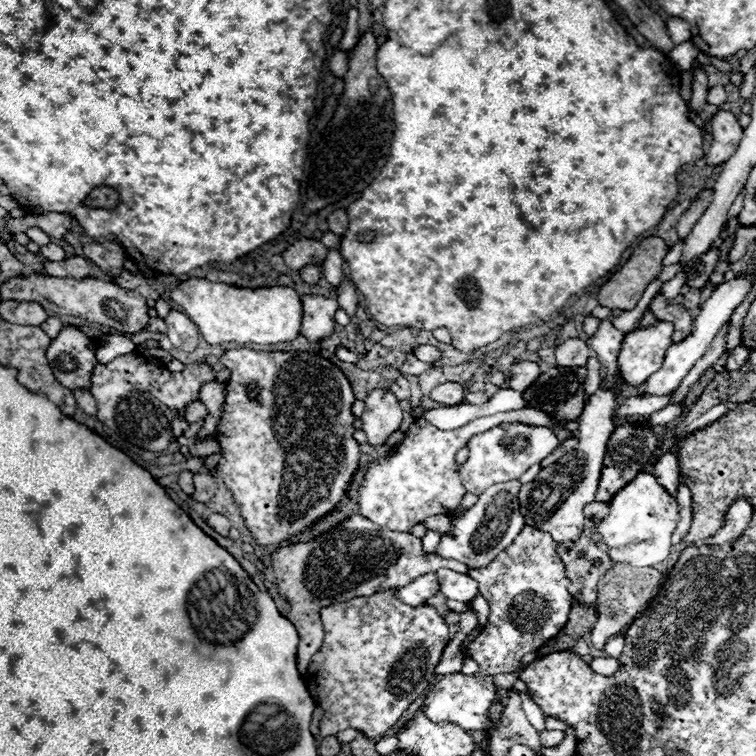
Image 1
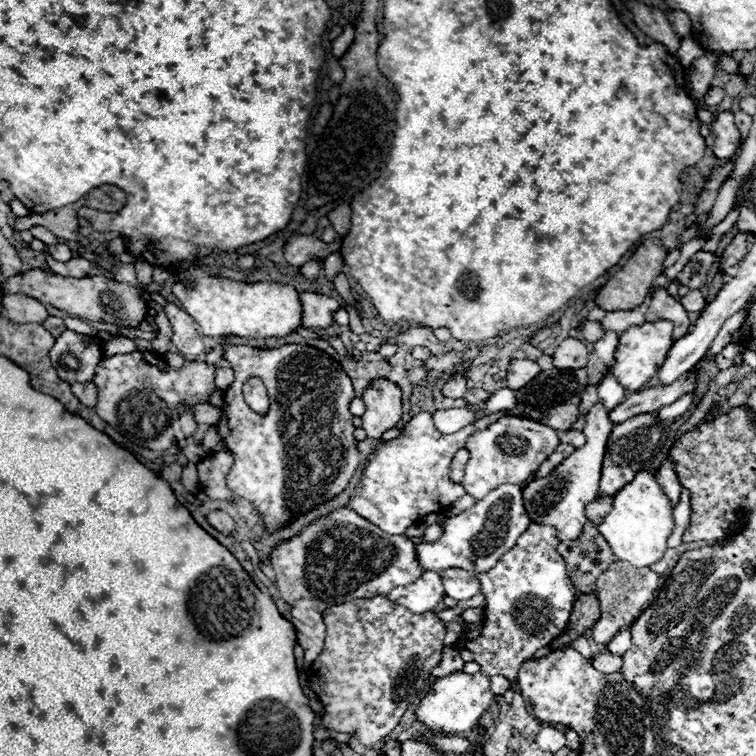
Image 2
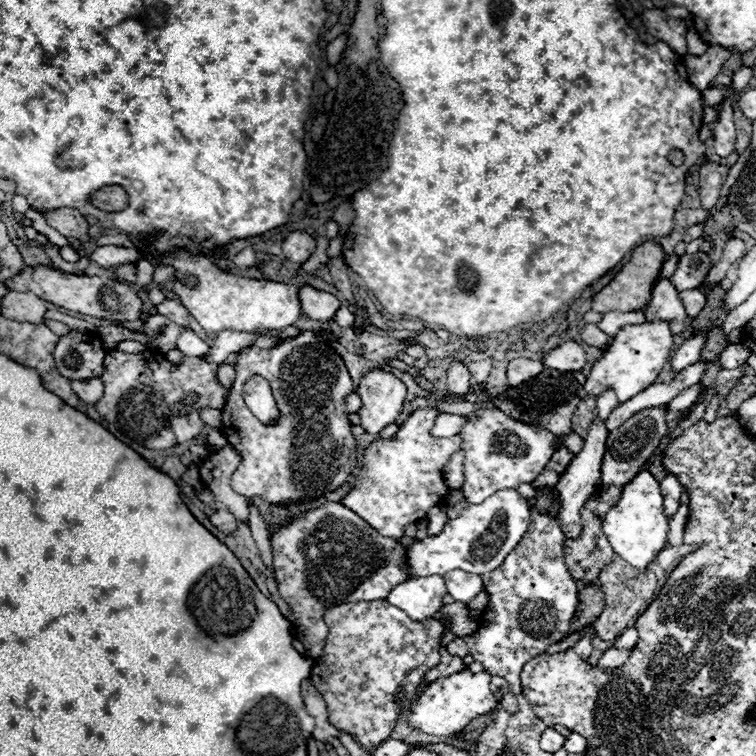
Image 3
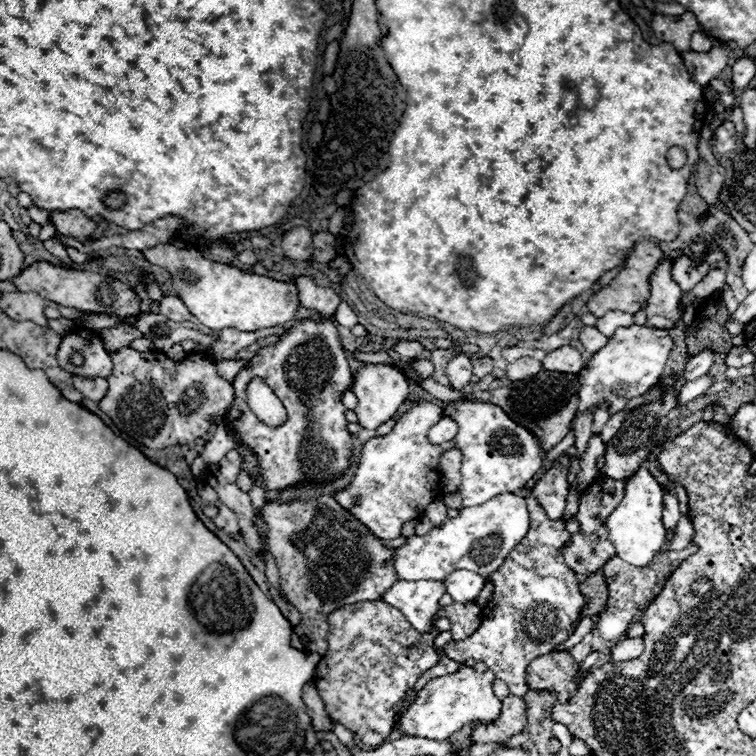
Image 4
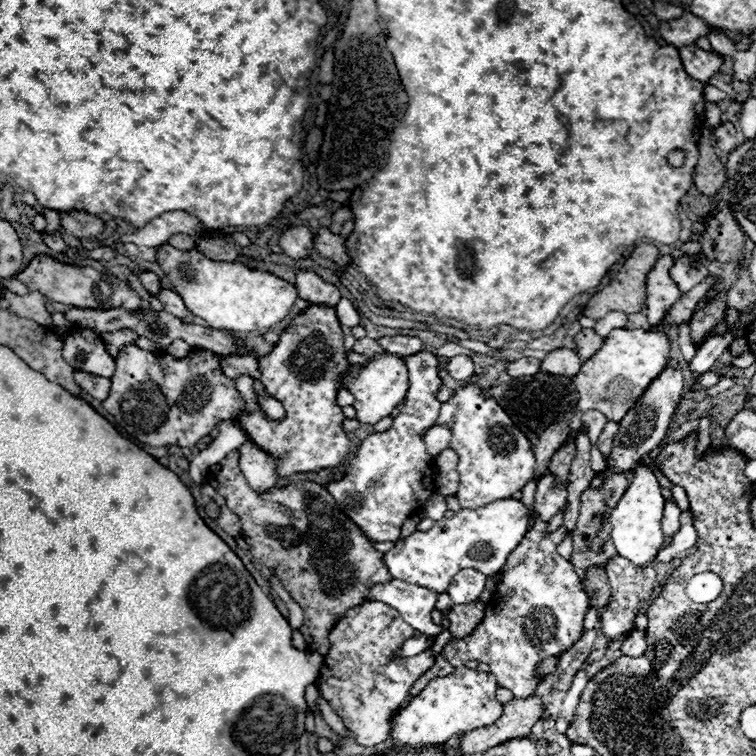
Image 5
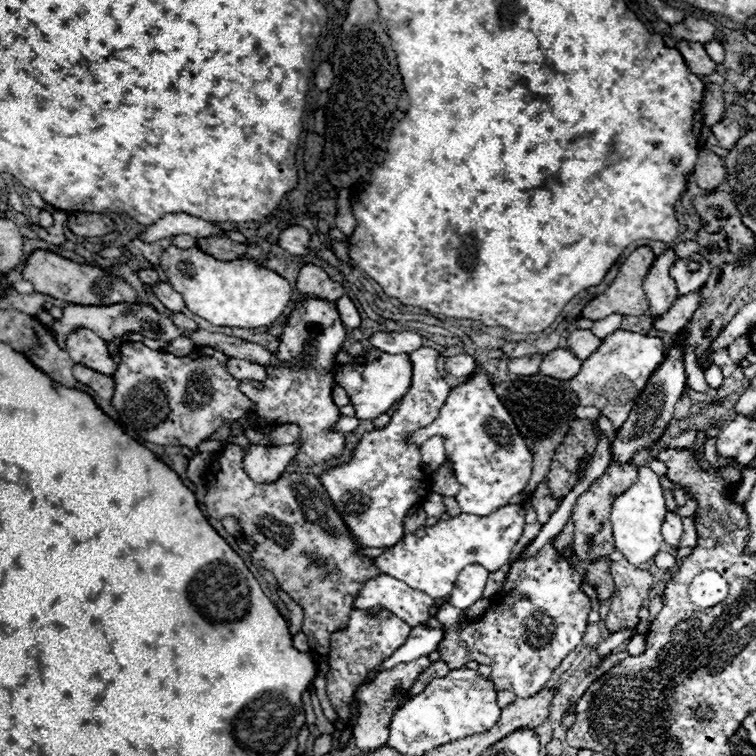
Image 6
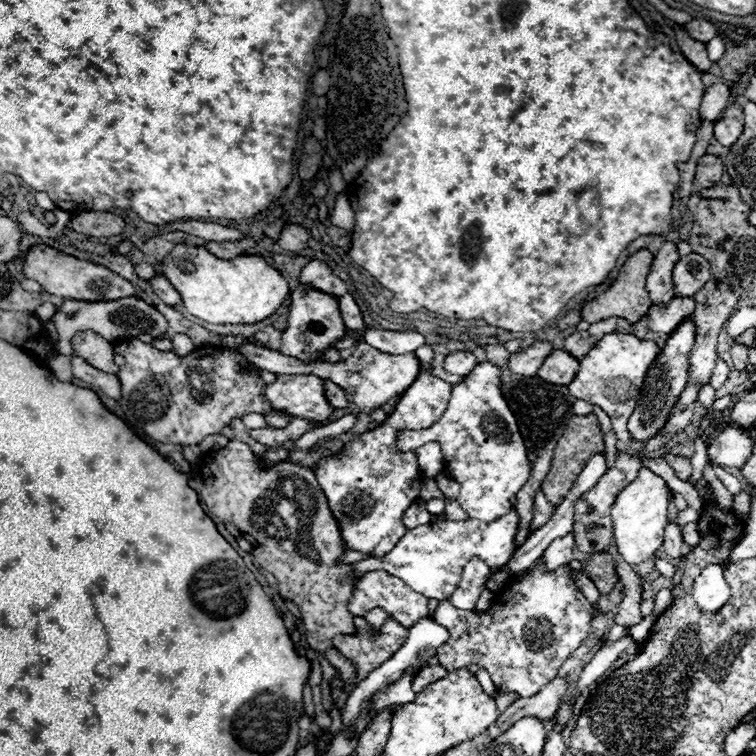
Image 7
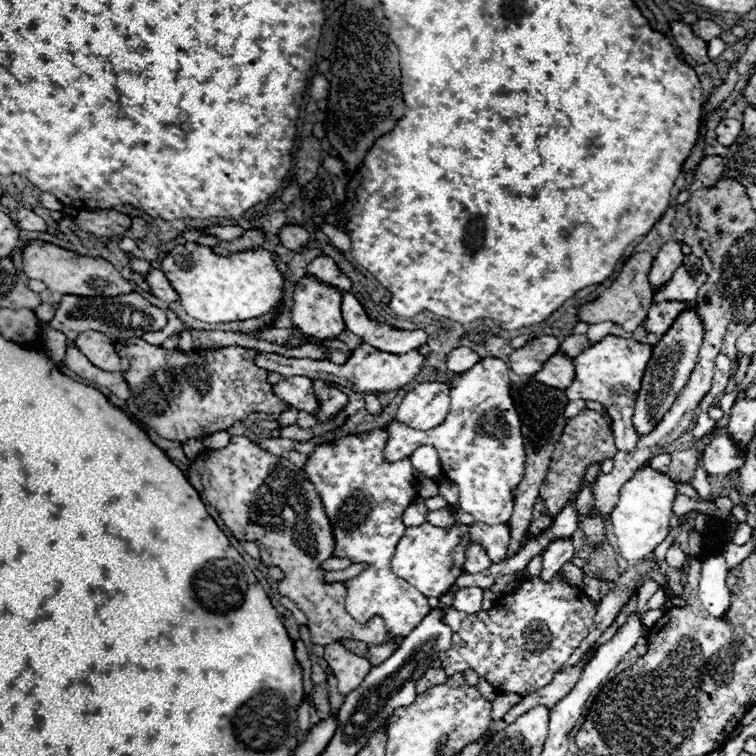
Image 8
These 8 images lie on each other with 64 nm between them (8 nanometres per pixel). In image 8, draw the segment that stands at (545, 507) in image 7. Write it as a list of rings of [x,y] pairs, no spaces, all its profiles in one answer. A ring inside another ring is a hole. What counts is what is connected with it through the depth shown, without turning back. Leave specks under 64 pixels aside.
[[[536,500],[536,508],[534,508],[534,520],[532,520],[532,524],[530,524],[530,536],[540,536],[544,530],[548,530],[550,528],[550,524],[552,524],[552,520],[548,520],[546,516],[542,516],[540,514],[540,510],[542,510],[542,500]]]

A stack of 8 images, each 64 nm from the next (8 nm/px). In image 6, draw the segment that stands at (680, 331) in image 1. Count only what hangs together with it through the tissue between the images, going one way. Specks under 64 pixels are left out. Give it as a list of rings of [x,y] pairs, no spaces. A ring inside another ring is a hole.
[[[672,248],[664,250],[652,264],[646,280],[644,280],[644,292],[650,302],[650,316],[660,316],[668,312],[672,302],[678,298],[676,282],[670,276],[670,266],[676,262],[676,252]]]

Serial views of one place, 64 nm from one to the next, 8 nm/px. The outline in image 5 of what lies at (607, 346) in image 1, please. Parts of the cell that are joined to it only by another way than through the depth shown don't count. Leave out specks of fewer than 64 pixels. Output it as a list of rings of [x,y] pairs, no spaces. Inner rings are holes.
[[[588,410],[590,414],[588,416],[582,416],[582,420],[588,424],[588,430],[590,430],[590,438],[592,438],[592,442],[596,442],[598,440],[598,436],[602,434],[602,430],[604,430],[604,426],[606,426],[606,416],[602,414],[602,412],[598,412],[598,410]]]

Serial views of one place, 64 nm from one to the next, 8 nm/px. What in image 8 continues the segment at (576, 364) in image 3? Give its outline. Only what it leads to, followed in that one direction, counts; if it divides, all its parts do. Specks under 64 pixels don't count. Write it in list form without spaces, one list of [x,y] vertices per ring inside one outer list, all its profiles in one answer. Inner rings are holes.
[[[556,352],[556,356],[552,356],[552,360],[548,360],[548,364],[544,364],[544,368],[534,378],[548,388],[566,390],[574,380],[572,358]]]

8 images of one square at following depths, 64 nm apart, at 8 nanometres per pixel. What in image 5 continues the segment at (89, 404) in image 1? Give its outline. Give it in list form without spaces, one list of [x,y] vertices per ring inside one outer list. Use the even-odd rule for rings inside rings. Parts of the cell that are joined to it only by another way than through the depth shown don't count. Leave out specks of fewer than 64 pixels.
[[[74,370],[76,376],[76,384],[80,384],[82,390],[86,390],[90,396],[98,398],[98,400],[106,400],[110,394],[110,386],[112,382],[104,376],[94,376],[94,374],[86,374],[82,370]]]

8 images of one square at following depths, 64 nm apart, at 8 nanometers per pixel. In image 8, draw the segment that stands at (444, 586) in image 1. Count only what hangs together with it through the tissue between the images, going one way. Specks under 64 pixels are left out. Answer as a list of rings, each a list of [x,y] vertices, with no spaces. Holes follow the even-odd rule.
[[[476,542],[476,550],[468,550],[466,552],[466,562],[464,562],[464,572],[482,572],[484,568],[488,568],[492,564],[492,560],[488,558],[488,552],[484,550],[484,546],[480,542]],[[462,588],[456,592],[456,604],[454,608],[464,614],[478,614],[484,610],[484,598],[482,588]]]

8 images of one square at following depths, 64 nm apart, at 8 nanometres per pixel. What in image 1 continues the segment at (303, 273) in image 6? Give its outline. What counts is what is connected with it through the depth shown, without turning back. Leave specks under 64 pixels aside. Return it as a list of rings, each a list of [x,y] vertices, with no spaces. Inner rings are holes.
[[[302,296],[302,330],[300,334],[308,340],[320,342],[334,330],[334,312],[338,310],[338,302],[324,296]]]

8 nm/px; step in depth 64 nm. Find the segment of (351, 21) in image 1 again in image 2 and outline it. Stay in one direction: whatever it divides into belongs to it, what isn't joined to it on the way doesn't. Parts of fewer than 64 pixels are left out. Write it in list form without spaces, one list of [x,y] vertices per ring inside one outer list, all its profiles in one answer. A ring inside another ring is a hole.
[[[346,26],[344,32],[342,32],[342,34],[332,42],[332,46],[330,46],[332,56],[334,56],[334,58],[340,58],[340,56],[348,50],[348,46],[352,44],[352,40],[354,40],[354,28],[352,28],[352,26]]]

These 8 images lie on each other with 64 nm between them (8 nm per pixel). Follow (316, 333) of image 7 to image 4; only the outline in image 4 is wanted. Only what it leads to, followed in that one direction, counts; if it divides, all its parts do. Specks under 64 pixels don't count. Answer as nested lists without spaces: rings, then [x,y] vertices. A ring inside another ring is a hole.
[[[332,318],[300,320],[274,346],[260,350],[250,360],[250,368],[238,372],[232,382],[236,388],[236,404],[224,420],[236,432],[238,440],[260,458],[266,490],[282,490],[298,482],[330,480],[348,468],[352,436],[346,430],[346,408],[340,402],[340,394],[350,388],[350,382],[352,372]],[[254,376],[260,376],[284,404],[288,418],[282,426],[266,426],[250,410],[246,386]]]

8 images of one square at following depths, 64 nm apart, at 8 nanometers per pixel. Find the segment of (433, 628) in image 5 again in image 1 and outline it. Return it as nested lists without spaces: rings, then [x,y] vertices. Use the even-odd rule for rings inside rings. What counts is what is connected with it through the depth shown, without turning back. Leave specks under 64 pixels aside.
[[[426,574],[426,576],[420,576],[416,578],[412,584],[404,586],[404,588],[398,588],[396,590],[396,596],[398,600],[402,600],[404,604],[412,606],[412,608],[418,608],[418,606],[424,606],[428,604],[428,600],[432,596],[436,596],[440,592],[440,582],[434,574]]]

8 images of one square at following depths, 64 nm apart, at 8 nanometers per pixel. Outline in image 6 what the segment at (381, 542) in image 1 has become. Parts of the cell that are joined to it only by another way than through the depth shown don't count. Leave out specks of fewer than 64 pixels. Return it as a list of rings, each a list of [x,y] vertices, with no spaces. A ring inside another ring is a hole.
[[[228,444],[206,468],[206,512],[218,520],[232,516],[240,522],[248,544],[260,546],[260,558],[254,560],[270,570],[280,588],[304,610],[302,632],[308,638],[310,650],[326,656],[330,652],[330,636],[346,628],[352,602],[364,580],[378,576],[380,570],[372,568],[372,558],[356,554],[360,550],[358,544],[314,474],[282,472],[272,484],[256,484],[244,472],[242,462],[244,448]]]

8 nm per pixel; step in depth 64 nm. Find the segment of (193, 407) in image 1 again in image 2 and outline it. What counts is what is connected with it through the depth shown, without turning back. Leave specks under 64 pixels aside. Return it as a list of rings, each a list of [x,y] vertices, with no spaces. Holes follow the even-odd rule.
[[[198,404],[196,406],[196,422],[198,424],[208,424],[208,426],[216,426],[220,422],[220,408],[214,408],[210,404]]]

